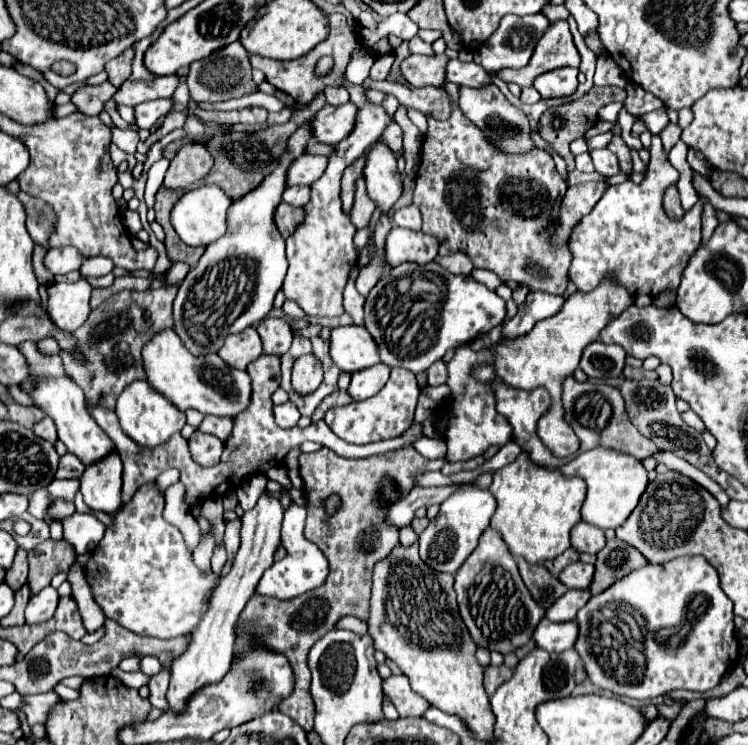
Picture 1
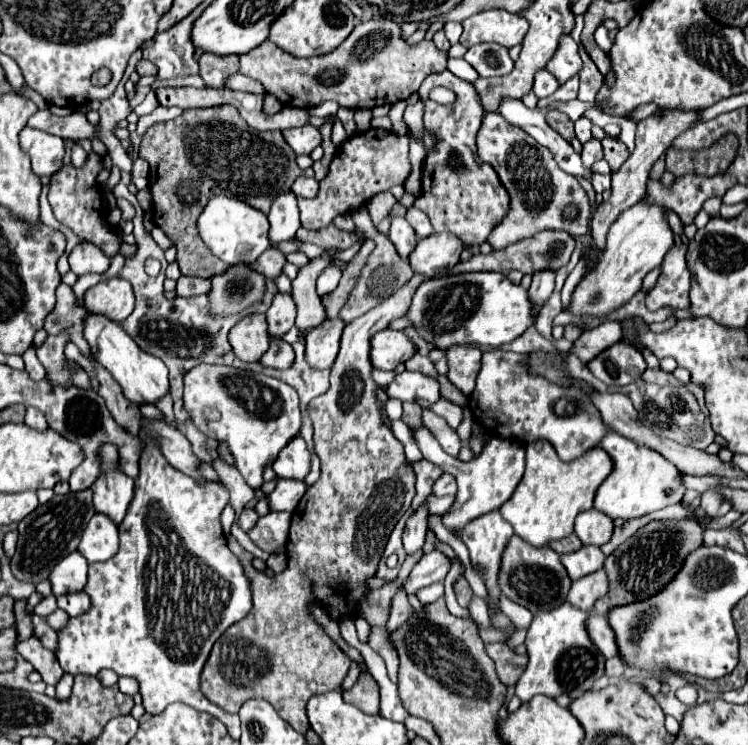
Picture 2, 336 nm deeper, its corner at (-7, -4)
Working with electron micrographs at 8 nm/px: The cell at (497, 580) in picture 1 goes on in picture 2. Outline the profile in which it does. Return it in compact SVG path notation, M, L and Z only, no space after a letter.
M490 511L478 519L472 519L462 529L462 541L470 551L470 559L474 565L480 565L482 579L486 583L490 603L496 607L500 591L498 591L498 563L506 541L514 535L512 527L500 517L500 511Z

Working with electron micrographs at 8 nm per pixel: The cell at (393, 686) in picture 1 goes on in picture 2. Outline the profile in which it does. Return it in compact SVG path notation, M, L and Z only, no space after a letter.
M362 675L352 689L342 693L342 697L346 703L358 707L360 711L364 711L368 715L378 715L380 695L378 695L378 683L374 681L374 677Z

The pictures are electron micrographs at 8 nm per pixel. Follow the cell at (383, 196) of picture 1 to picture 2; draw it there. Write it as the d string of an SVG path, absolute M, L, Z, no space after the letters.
M392 219L388 237L390 237L390 241L394 243L398 255L408 261L410 253L414 251L416 243L418 243L418 237L416 237L414 229L410 227L410 223L406 223L406 219Z

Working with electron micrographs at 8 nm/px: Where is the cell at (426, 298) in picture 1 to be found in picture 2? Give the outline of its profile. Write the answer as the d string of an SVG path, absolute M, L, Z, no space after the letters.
M492 271L424 281L414 293L406 317L424 335L424 339L436 347L442 347L442 339L450 341L450 345L478 343L486 347L500 347L512 343L536 323L528 291L522 285L514 285L506 275Z

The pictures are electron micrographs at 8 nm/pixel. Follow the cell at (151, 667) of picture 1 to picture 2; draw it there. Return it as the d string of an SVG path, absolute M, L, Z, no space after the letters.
M120 677L120 679L118 679L118 689L120 689L124 695L136 695L136 693L138 693L138 683L136 683L136 679Z

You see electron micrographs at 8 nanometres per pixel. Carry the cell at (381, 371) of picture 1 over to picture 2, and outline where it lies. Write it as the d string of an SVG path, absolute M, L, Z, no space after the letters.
M404 371L388 385L388 397L400 401L416 401L420 407L430 407L440 399L440 383L434 377Z

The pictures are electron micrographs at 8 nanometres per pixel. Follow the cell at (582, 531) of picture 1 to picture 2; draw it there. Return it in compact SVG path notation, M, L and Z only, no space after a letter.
M592 507L592 509L584 511L582 515L578 515L574 531L582 539L584 545L596 545L596 547L600 547L600 545L610 541L612 529L614 529L612 519L606 513L602 513L602 511Z

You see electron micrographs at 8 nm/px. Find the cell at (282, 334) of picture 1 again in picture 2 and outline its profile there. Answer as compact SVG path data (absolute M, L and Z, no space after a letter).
M276 293L270 309L266 311L268 317L268 333L270 337L282 337L286 331L294 327L296 307L288 293Z

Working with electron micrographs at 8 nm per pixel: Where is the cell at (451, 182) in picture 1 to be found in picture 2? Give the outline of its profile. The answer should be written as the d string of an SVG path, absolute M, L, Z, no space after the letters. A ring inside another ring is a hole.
M440 71L424 79L418 95L426 101L424 127L438 137L438 143L424 161L422 197L416 199L414 205L430 217L436 233L450 231L458 235L466 243L466 247L470 247L472 243L480 245L488 239L494 223L498 223L498 219L502 219L502 215L506 213L510 197L498 183L496 171L488 163L482 163L476 155L476 133L484 117L482 105L478 103L478 93L470 83L458 79L450 71ZM438 85L452 89L456 93L456 101L450 105L430 101L428 93Z

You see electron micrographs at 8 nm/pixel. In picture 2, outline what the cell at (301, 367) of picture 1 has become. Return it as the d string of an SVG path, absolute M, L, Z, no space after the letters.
M326 317L306 335L306 361L314 369L330 369L340 349L340 337L346 323L340 317Z

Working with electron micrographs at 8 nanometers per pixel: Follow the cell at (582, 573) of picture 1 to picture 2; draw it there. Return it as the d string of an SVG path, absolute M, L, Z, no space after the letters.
M586 545L574 553L566 553L560 557L562 565L566 567L568 571L568 577L572 581L592 573L592 571L598 571L604 567L604 553L600 551L600 547L592 547L592 545Z

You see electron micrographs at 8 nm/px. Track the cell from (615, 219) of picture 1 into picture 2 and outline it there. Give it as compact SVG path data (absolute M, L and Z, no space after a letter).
M674 245L664 261L662 261L662 273L656 283L656 287L648 293L646 305L650 311L656 311L664 305L672 309L688 309L690 307L690 281L692 275L686 267L686 247L684 245Z

